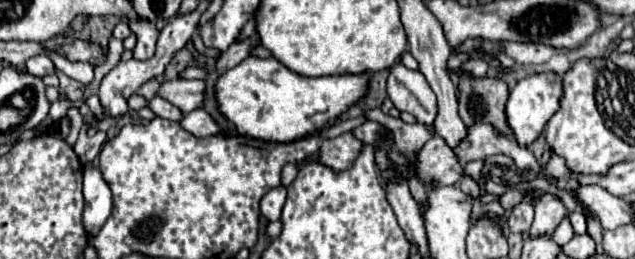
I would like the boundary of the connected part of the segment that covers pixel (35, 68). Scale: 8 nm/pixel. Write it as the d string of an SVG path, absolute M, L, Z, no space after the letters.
M36 55L36 57L30 57L30 59L26 61L26 69L28 69L30 75L44 77L44 75L54 73L54 63L50 61L48 55Z

